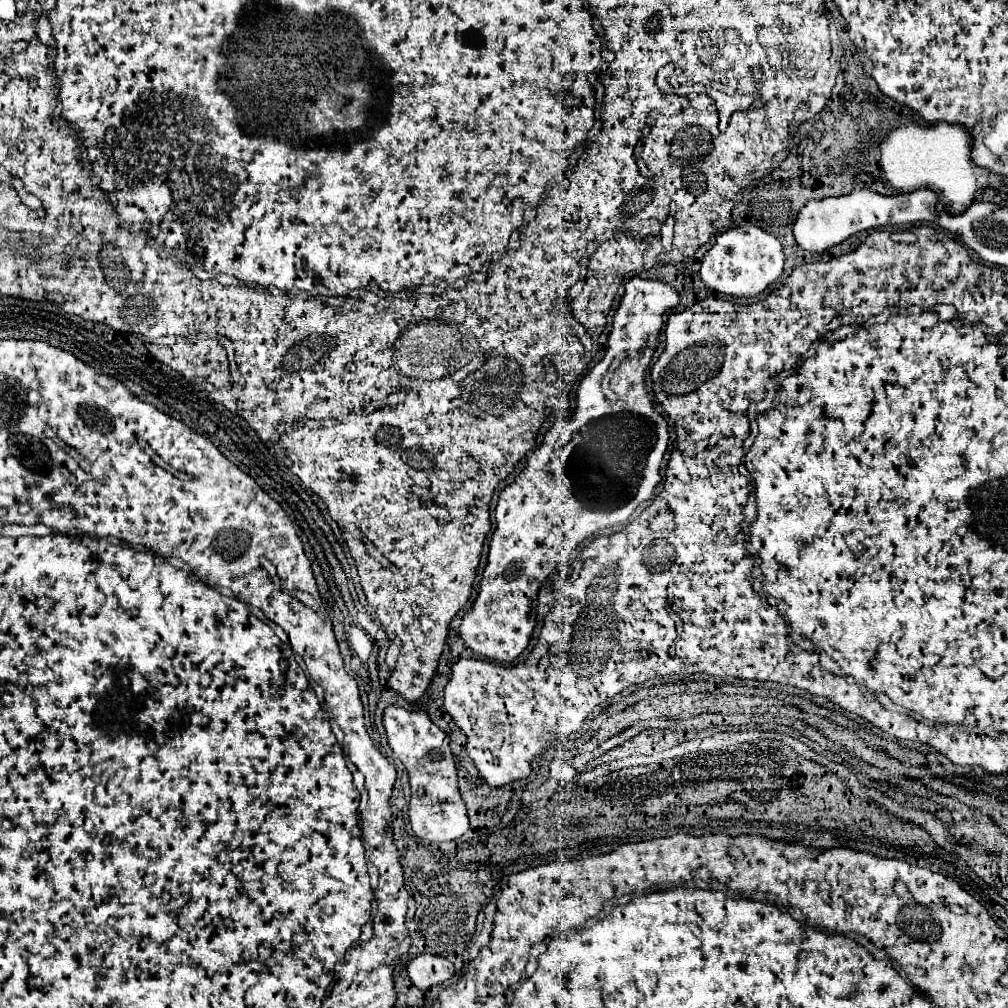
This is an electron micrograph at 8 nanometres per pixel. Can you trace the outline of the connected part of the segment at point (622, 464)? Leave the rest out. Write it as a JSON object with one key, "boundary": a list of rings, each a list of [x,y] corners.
{"boundary":[[[634,276],[626,282],[626,292],[620,300],[620,306],[612,318],[612,332],[608,336],[608,350],[606,350],[606,356],[602,358],[600,364],[596,364],[580,382],[578,390],[576,390],[576,410],[570,418],[562,420],[562,422],[556,422],[544,436],[544,442],[540,444],[540,448],[536,448],[530,456],[528,456],[528,464],[526,468],[520,472],[520,476],[500,492],[500,500],[498,500],[498,506],[496,506],[496,530],[492,534],[492,542],[490,542],[490,550],[488,550],[488,564],[484,568],[484,578],[482,578],[482,584],[480,584],[480,592],[478,592],[478,598],[474,602],[474,606],[466,612],[464,620],[462,620],[462,626],[460,626],[460,636],[462,640],[476,652],[480,654],[482,658],[488,658],[488,660],[498,660],[498,662],[514,662],[528,646],[530,638],[532,638],[532,632],[534,632],[534,626],[536,622],[536,613],[532,610],[536,606],[536,596],[538,596],[538,590],[542,586],[542,582],[548,578],[548,574],[558,566],[558,564],[566,564],[570,552],[588,536],[592,534],[598,534],[598,530],[604,530],[604,528],[610,528],[614,524],[624,524],[632,514],[634,510],[648,502],[654,494],[654,488],[658,486],[660,478],[658,478],[658,470],[660,470],[660,464],[662,464],[662,458],[664,458],[664,452],[666,452],[666,446],[668,446],[668,426],[664,422],[664,418],[654,410],[648,394],[646,394],[646,386],[644,386],[644,370],[648,368],[650,364],[650,358],[652,358],[652,350],[644,350],[646,344],[648,344],[648,338],[656,338],[662,330],[662,316],[664,312],[668,312],[670,308],[678,306],[680,304],[680,294],[676,292],[676,288],[668,282],[662,282],[662,280],[648,280],[648,278],[640,278],[640,276]]]}

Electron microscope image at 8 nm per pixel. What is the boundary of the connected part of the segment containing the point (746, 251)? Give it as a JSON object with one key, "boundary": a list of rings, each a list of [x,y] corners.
{"boundary":[[[740,226],[716,236],[714,246],[706,252],[702,260],[700,276],[702,282],[718,294],[748,298],[758,296],[770,282],[774,282],[782,274],[782,266],[784,252],[776,236],[764,232],[758,226]]]}

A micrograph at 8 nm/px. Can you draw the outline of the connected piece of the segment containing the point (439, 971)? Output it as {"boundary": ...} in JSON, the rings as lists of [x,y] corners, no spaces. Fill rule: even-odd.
{"boundary":[[[420,954],[408,962],[408,976],[420,990],[428,990],[436,984],[448,982],[454,976],[454,966],[446,958],[434,954]]]}

